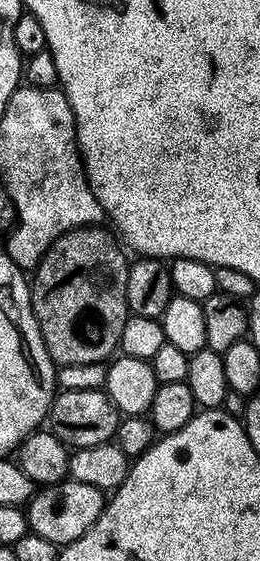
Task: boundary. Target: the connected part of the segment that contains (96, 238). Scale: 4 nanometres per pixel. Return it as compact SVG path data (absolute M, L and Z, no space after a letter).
M100 225L75 227L58 237L36 264L36 276L30 279L32 312L40 326L48 356L60 367L103 364L113 354L111 351L119 348L122 329L130 314L130 262L117 236L102 228Z

